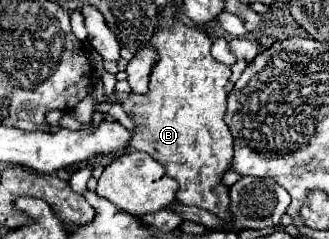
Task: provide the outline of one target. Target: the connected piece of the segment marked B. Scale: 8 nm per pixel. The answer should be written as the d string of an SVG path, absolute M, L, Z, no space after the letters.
M182 21L158 27L148 45L158 51L148 93L138 97L132 93L116 93L118 103L136 125L132 131L132 147L152 155L178 181L178 201L226 217L230 215L228 187L220 185L220 177L234 153L232 135L224 123L230 67L212 57L212 39L206 29L190 27Z

